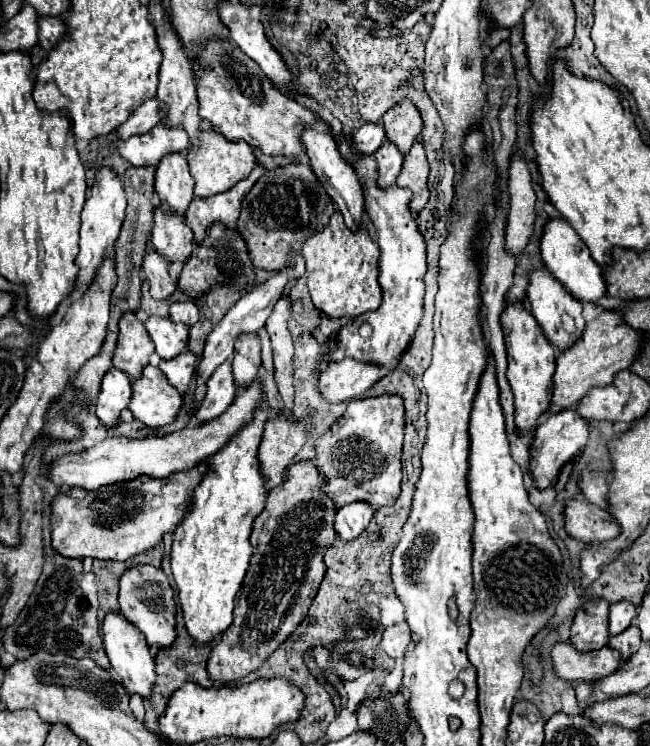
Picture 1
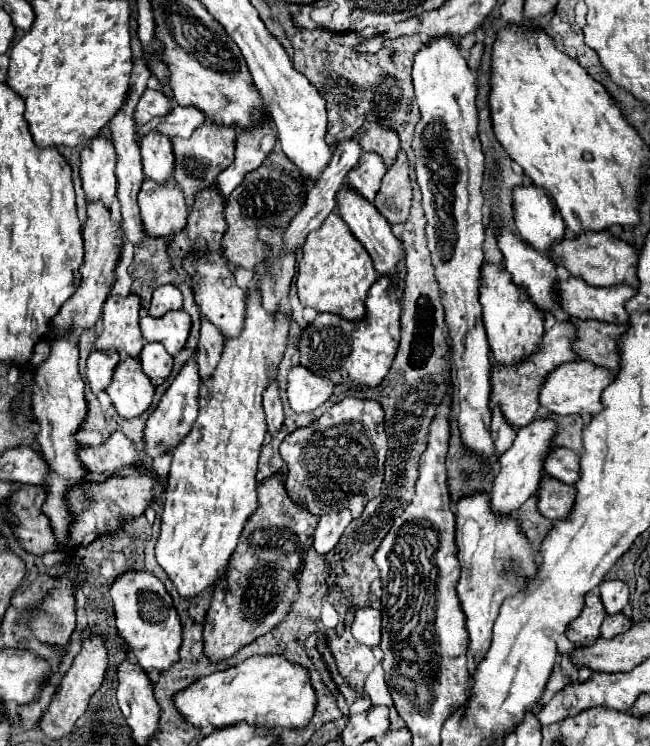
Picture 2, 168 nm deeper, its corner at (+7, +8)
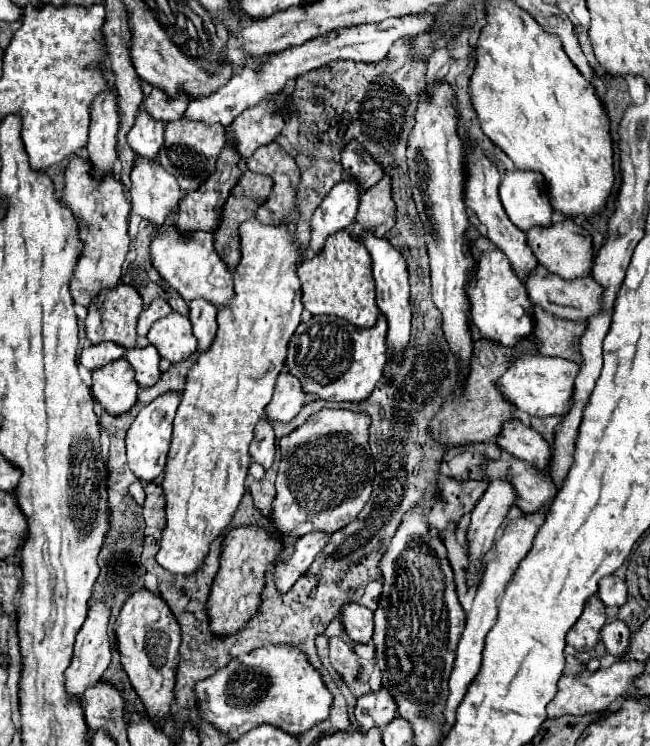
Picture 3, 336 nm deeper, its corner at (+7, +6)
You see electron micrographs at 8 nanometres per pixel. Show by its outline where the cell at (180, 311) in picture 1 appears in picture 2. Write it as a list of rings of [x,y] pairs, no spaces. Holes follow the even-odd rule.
[[[165,284],[165,286],[155,288],[153,300],[149,306],[149,314],[159,318],[169,310],[179,310],[181,306],[183,306],[183,296],[181,296],[179,288],[173,284]]]

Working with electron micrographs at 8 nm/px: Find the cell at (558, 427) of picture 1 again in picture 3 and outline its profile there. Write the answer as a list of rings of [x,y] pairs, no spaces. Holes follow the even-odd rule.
[[[497,478],[489,484],[487,492],[481,496],[477,506],[471,512],[469,524],[469,568],[467,568],[467,584],[477,584],[477,568],[481,566],[485,554],[493,548],[493,540],[497,530],[503,526],[509,510],[515,506],[519,494],[507,478]]]

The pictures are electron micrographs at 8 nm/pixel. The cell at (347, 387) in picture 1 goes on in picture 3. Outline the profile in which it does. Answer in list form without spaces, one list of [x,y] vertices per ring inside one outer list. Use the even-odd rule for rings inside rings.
[[[281,372],[277,378],[273,400],[267,404],[265,414],[275,422],[289,422],[295,418],[307,402],[307,392],[303,390],[299,378],[289,372]]]

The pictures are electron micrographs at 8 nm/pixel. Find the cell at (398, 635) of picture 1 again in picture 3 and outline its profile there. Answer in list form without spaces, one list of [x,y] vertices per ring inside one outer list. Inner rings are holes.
[[[355,602],[343,606],[343,626],[351,642],[367,644],[373,636],[373,612]]]

